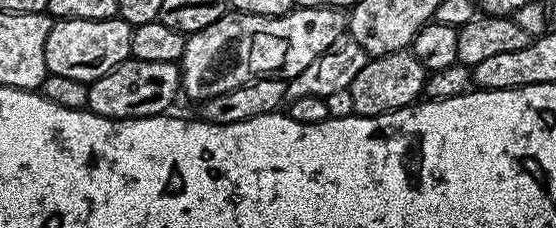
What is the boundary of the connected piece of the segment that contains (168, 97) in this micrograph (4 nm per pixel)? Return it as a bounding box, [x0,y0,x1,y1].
[87,58,181,120]

